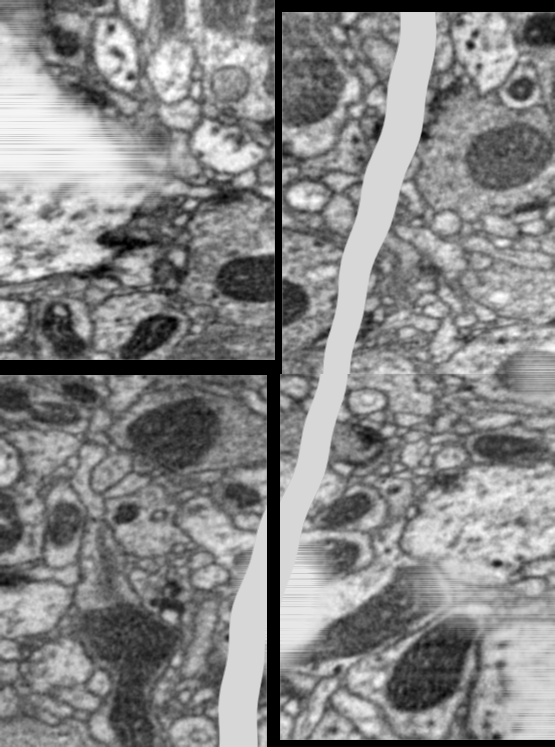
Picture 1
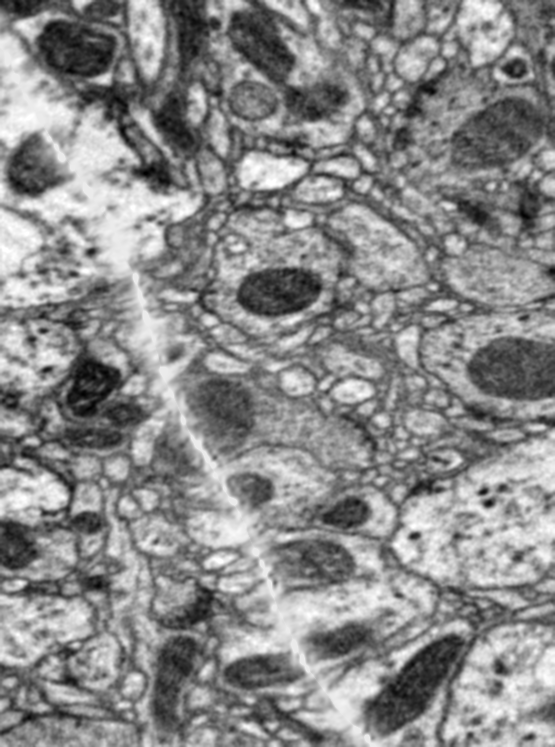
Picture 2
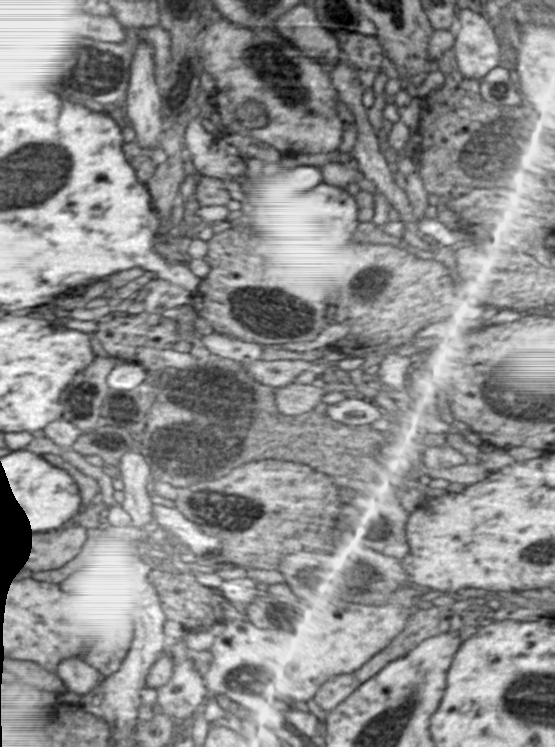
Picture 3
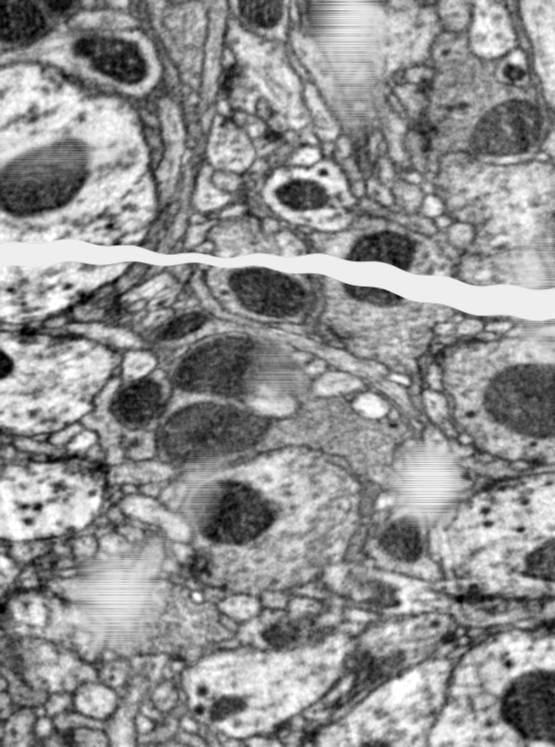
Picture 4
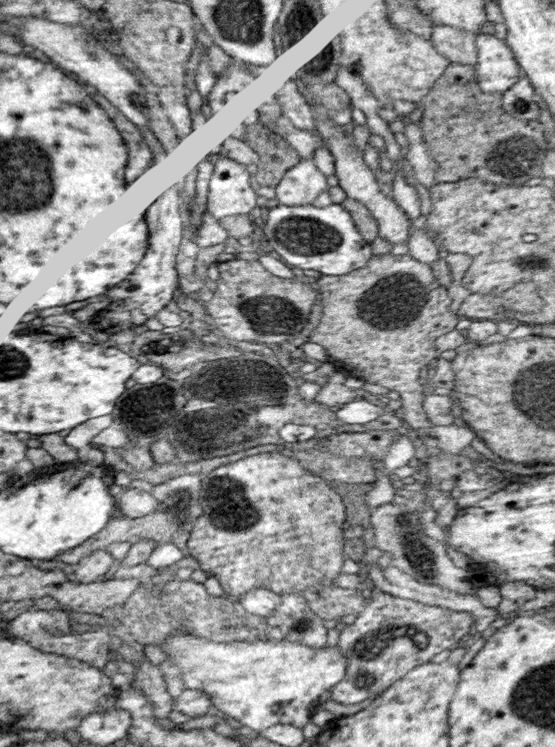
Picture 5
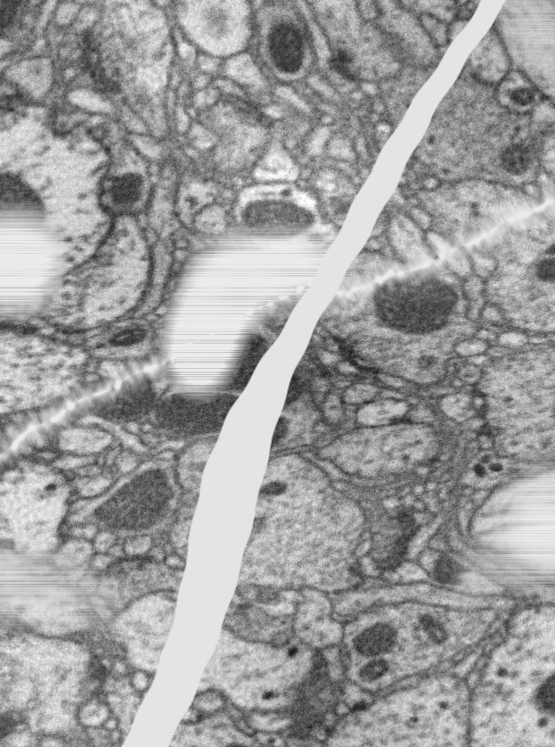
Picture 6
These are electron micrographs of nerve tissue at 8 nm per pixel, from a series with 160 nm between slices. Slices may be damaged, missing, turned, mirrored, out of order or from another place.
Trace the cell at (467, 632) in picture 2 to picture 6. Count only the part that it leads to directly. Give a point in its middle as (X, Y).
(416, 740)

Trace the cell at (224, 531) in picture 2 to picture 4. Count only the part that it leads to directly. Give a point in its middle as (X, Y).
(176, 526)

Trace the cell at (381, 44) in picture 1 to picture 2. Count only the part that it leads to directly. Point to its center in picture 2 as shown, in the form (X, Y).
(411, 62)

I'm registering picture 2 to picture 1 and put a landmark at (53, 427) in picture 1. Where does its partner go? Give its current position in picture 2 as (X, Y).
(81, 446)

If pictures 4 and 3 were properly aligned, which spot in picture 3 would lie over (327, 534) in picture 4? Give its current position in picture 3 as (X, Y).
(308, 536)

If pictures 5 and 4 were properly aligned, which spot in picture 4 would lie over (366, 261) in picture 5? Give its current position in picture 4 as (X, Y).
(355, 227)

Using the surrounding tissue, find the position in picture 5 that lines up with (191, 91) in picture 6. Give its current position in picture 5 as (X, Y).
(213, 93)

